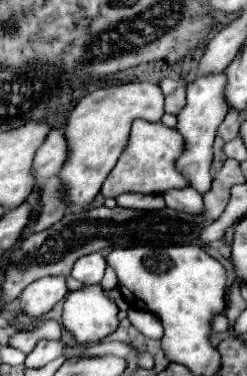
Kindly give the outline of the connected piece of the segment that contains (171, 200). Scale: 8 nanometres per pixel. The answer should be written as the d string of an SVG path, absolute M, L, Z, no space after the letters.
M192 186L166 190L162 194L162 198L164 198L166 206L174 208L174 210L184 210L190 214L200 214L200 210L202 210L202 196Z

